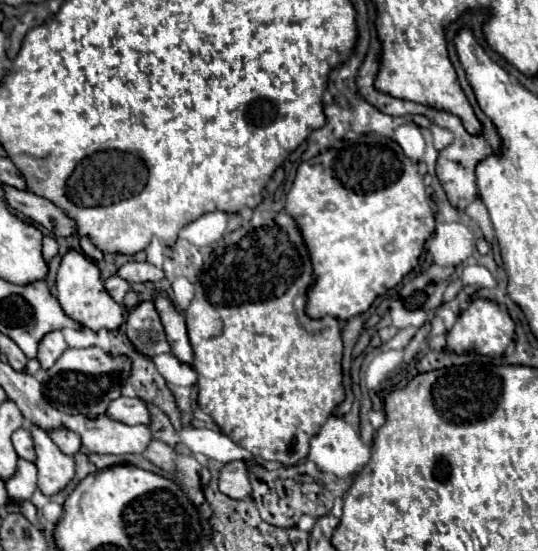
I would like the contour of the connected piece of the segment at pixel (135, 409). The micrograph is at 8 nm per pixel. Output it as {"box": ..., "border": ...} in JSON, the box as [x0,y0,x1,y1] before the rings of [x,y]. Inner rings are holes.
{"box":[106,397,150,425],"border":[[[118,397],[116,401],[112,401],[108,405],[106,415],[110,415],[112,419],[122,421],[126,425],[148,425],[148,421],[150,421],[148,407],[138,397],[134,397],[134,399]]]}

